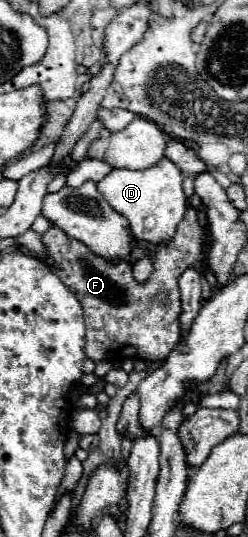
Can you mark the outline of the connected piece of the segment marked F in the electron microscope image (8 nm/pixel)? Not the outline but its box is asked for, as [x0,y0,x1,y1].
[42,208,218,364]

